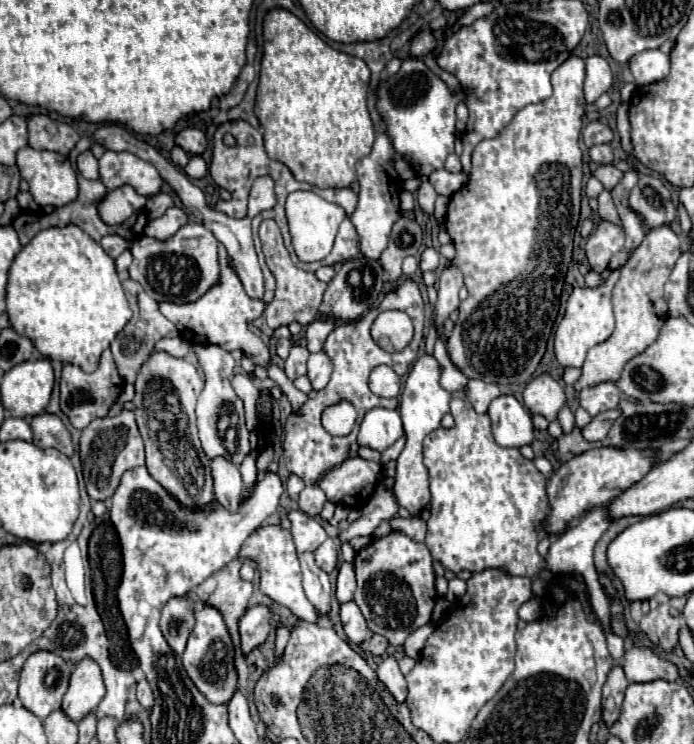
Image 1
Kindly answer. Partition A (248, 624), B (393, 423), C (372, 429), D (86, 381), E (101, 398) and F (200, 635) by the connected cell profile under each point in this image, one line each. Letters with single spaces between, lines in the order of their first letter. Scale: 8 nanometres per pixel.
A
B C
D E
F

